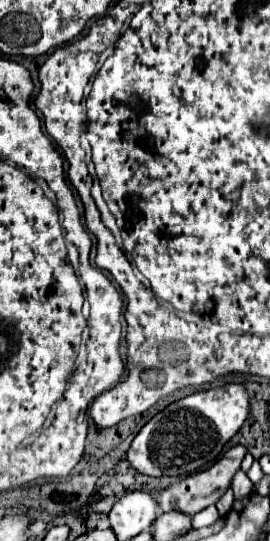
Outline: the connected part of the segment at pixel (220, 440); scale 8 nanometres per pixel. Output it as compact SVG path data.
M230 383L220 389L194 393L176 403L170 403L164 411L154 415L134 437L126 459L142 475L148 477L180 477L192 475L210 467L224 445L238 433L250 413L246 389Z

